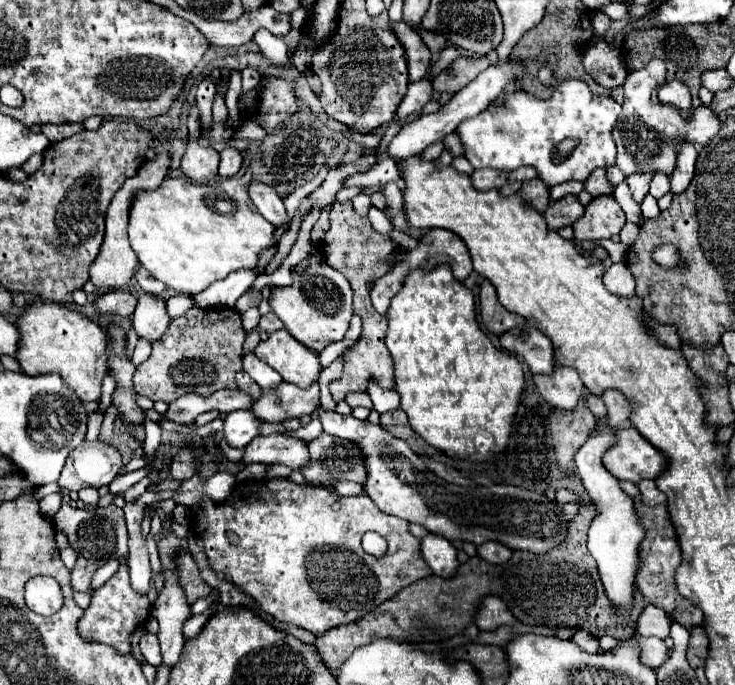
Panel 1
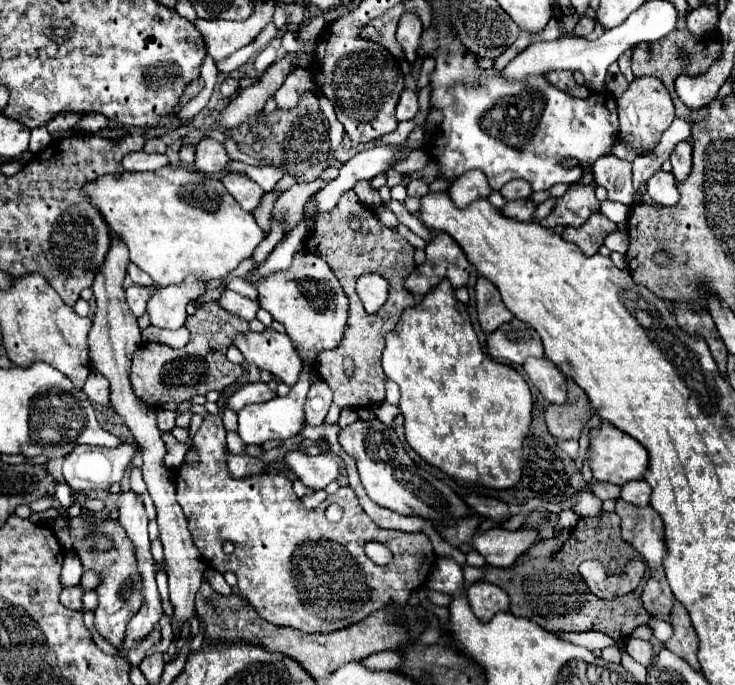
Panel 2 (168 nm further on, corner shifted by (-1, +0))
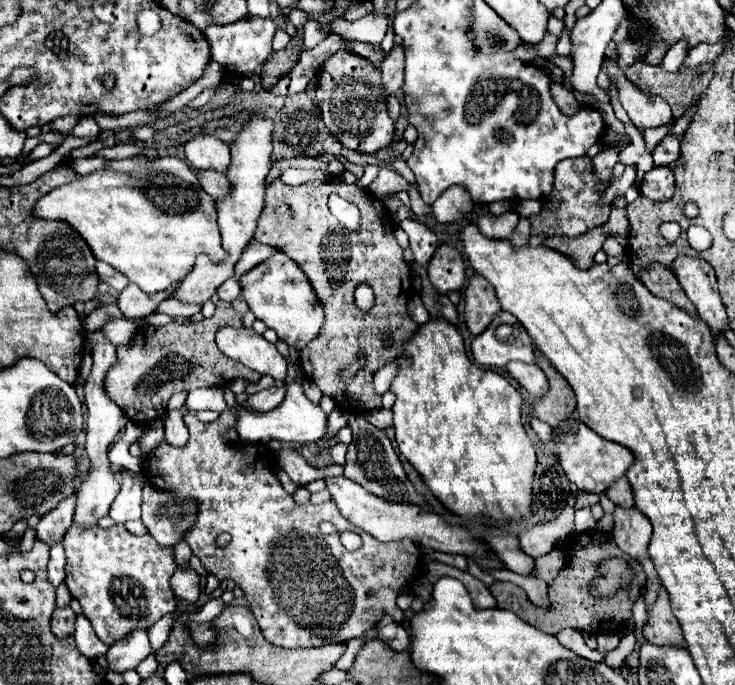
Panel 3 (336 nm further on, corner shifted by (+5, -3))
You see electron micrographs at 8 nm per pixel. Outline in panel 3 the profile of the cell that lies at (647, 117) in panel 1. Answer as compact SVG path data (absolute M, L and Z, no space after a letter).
M604 61L602 69L608 73L608 77L612 77L618 85L618 93L620 93L620 103L626 109L630 121L640 129L648 129L648 127L660 127L672 121L672 111L670 105L660 99L658 95L646 93L640 87L636 87L634 83L630 83L624 77L624 71L618 67L616 61Z

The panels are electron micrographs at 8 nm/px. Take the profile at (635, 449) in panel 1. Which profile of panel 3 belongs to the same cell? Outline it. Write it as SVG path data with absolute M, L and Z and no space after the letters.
M582 421L560 423L560 427L554 431L554 443L556 443L556 455L562 463L562 469L566 471L566 477L582 491L604 493L634 463L634 455L630 449L600 437L598 433L588 429Z

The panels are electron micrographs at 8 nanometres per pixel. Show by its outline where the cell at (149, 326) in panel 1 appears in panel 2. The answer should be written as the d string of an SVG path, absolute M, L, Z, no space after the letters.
M184 280L182 284L172 284L166 288L158 288L156 294L148 302L148 314L152 326L176 330L186 322L186 308L190 302L198 300L206 292L206 280Z

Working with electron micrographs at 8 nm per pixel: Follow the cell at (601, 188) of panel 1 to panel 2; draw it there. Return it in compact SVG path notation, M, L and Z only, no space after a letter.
M602 156L592 166L594 182L608 190L608 200L620 202L624 206L634 204L634 186L632 186L632 168L630 162L616 156Z

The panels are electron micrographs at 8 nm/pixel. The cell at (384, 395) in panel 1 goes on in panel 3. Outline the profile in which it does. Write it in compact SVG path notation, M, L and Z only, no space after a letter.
M394 361L388 363L388 365L384 365L380 371L374 373L374 391L376 391L378 395L382 395L382 393L388 391L394 373L396 373L396 363L394 363Z

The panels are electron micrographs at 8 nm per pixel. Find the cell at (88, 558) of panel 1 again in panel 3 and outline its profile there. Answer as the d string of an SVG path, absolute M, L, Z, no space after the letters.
M72 607L54 609L54 615L52 615L52 631L54 631L54 635L56 637L72 635L74 633L74 621L76 621L76 613L72 611Z

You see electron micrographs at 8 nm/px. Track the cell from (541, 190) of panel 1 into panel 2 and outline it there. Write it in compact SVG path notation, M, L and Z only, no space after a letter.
M526 198L526 200L506 202L500 212L502 212L502 216L506 216L506 218L514 218L514 220L518 220L518 222L530 222L534 210L536 210L534 202L532 202L530 198Z

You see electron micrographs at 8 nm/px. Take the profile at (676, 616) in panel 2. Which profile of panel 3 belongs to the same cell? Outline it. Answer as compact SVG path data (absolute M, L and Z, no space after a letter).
M664 587L658 593L658 601L654 609L648 613L648 625L644 627L642 633L650 643L656 643L660 647L668 647L668 645L686 647L682 637L682 627L670 609L668 593L664 591Z

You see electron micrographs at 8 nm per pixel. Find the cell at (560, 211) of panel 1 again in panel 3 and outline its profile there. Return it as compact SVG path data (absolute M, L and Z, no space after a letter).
M590 157L580 159L566 159L556 165L556 179L554 179L554 191L542 199L542 211L534 217L530 217L532 223L532 235L544 233L546 237L552 235L568 235L568 237L580 237L592 227L598 227L608 221L610 205L600 203L600 193L608 187L608 183L600 183L592 175L592 163Z

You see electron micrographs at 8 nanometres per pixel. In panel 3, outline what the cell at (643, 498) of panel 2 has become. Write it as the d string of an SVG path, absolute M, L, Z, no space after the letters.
M620 477L616 483L612 483L612 487L606 491L606 495L614 501L614 505L620 505L624 509L634 507L634 491L626 477Z

